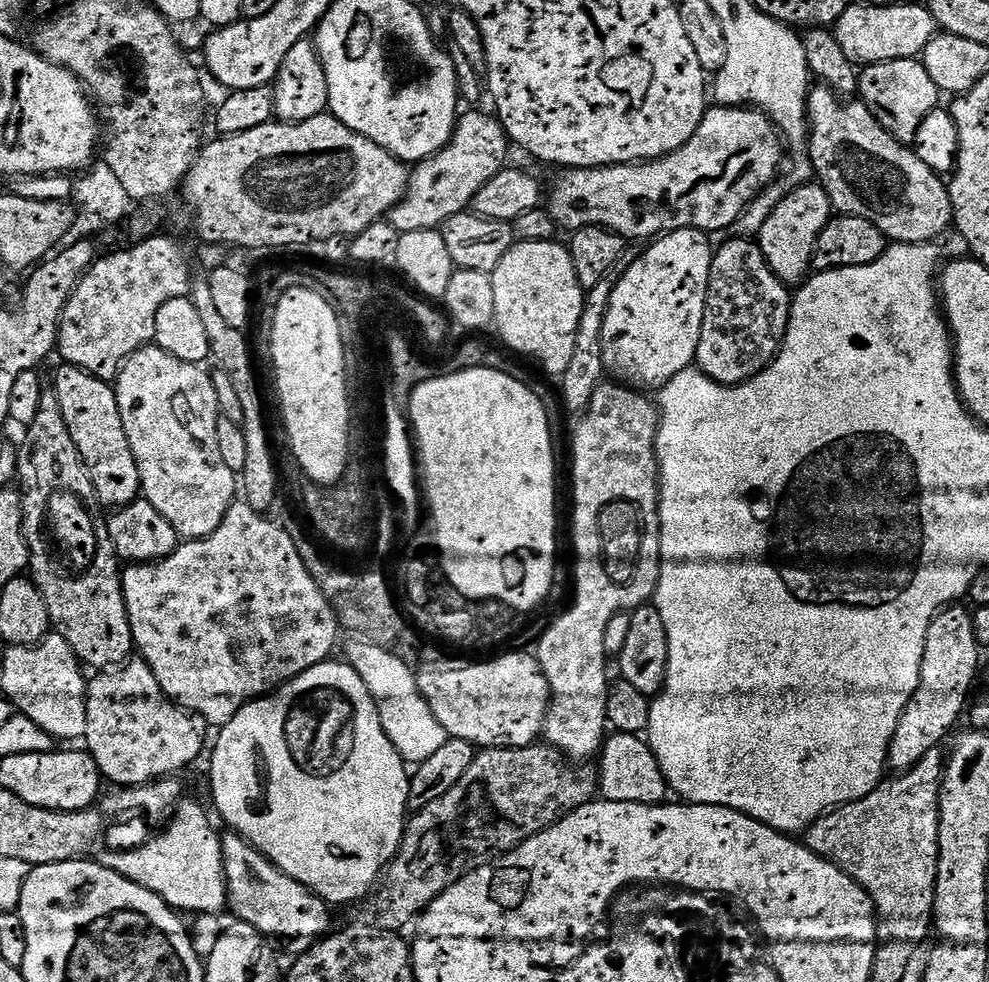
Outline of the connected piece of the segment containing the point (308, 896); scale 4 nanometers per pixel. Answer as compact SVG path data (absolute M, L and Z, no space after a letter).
M235 834L223 837L224 883L227 884L227 907L244 924L249 924L261 937L277 940L293 957L302 956L316 941L329 935L333 927L329 905L306 886L290 878L243 838Z

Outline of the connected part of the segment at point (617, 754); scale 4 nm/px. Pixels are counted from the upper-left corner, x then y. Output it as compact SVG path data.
M625 732L609 735L598 753L599 760L598 792L603 799L639 804L663 804L669 799L670 789L662 774L662 766L658 766L658 758L643 735Z

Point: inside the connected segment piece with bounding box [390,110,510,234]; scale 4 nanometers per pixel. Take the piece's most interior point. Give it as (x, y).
(444, 185)

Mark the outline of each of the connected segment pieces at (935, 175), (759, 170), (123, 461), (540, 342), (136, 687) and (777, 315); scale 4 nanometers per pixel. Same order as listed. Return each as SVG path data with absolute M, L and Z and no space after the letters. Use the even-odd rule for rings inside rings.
M816 86L808 93L806 120L810 125L806 156L837 213L874 222L897 244L931 244L953 227L952 203L941 173L930 170L909 145L886 134L865 104L849 102L832 88Z
M712 106L705 111L690 142L657 160L612 164L609 168L570 168L561 171L552 189L549 192L547 189L546 207L556 225L561 229L568 228L569 233L580 228L605 228L623 236L628 242L651 242L667 233L681 232L687 228L715 234L723 228L731 229L740 215L756 201L756 197L775 181L772 179L784 160L784 152L786 148L781 133L763 112L747 106Z
M64 364L56 372L54 391L62 406L62 418L66 418L66 430L70 430L70 438L74 438L78 454L82 454L101 505L108 510L125 508L141 495L140 475L130 442L126 442L115 387L81 368Z
M556 240L513 243L506 258L498 262L490 275L494 282L495 331L500 331L501 338L513 348L513 353L521 352L537 360L553 378L563 376L566 366L570 366L570 357L574 355L576 331L582 318L586 295L586 290L578 282L578 274L574 274L574 262L567 247Z
M132 658L123 666L117 667L115 670L104 670L99 674L93 675L87 681L87 700L86 704L86 728L82 737L83 743L86 745L86 751L89 756L94 758L94 762L100 767L100 775L105 781L108 780L112 786L135 786L138 784L151 784L154 780L162 780L165 776L176 776L180 774L187 764L192 764L204 752L204 743L208 740L208 732L210 725L207 724L200 716L188 711L187 708L182 708L175 704L171 698L162 690L162 686L158 686L158 678L154 678L154 674L150 670L150 666L142 658Z
M736 238L740 240L728 240L724 245L717 247L712 254L712 265L710 266L710 282L706 290L706 310L702 318L702 338L698 338L698 350L696 351L695 367L701 372L705 372L707 376L714 382L735 386L737 384L745 384L748 380L753 380L759 372L766 370L771 364L772 359L780 352L780 347L784 341L784 335L788 329L788 322L794 312L794 300L788 297L790 292L789 285L783 284L781 280L774 274L774 270L770 270L770 266L766 262L766 258L762 254L759 243L752 238Z

